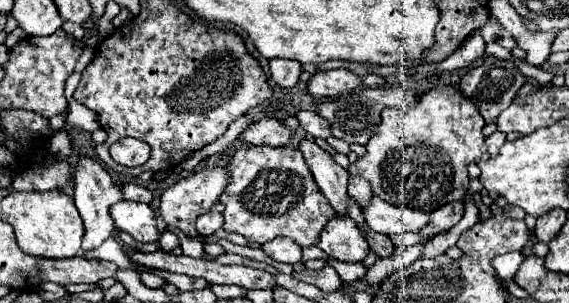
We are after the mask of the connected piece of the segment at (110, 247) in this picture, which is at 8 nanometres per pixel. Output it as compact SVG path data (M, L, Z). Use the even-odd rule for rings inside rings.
M113 237L108 238L97 250L87 253L88 260L95 258L114 262L122 270L132 270L139 273L142 271L134 268L130 259L122 252L120 245Z

